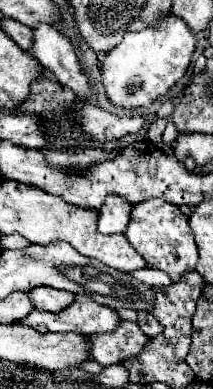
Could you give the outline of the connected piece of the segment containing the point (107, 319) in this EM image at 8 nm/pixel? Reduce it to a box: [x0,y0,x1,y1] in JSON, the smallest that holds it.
[19,294,121,334]

